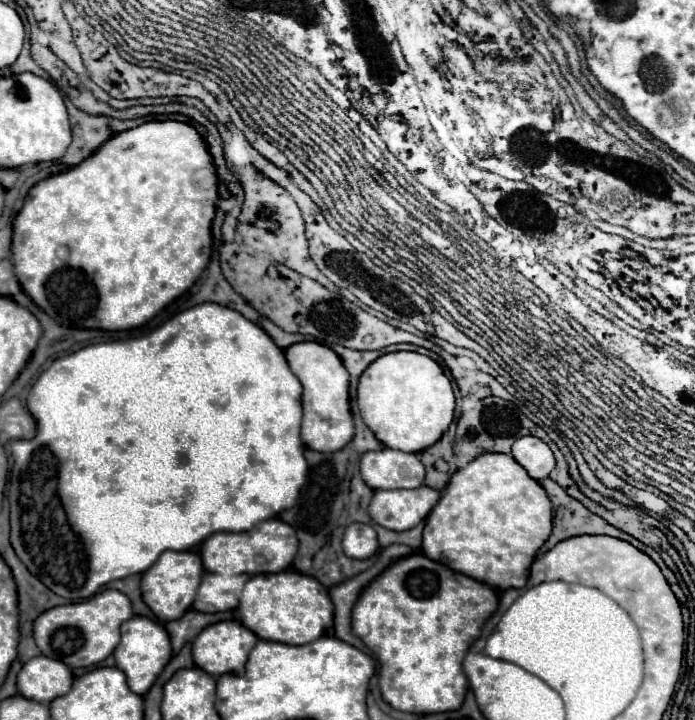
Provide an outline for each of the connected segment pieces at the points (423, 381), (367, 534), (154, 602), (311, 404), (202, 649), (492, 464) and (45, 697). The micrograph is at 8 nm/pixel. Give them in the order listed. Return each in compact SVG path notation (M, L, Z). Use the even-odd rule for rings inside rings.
M394 351L368 365L358 383L362 421L380 443L406 453L420 453L440 439L454 419L454 393L442 367L416 351Z
M352 523L346 527L342 547L344 547L344 553L352 559L366 559L378 549L376 531L372 529L372 525Z
M164 551L158 561L142 575L142 597L144 603L154 611L160 621L180 619L196 597L202 579L202 559L192 551Z
M316 341L294 343L284 349L286 361L292 373L302 383L302 441L314 451L338 451L354 437L354 423L350 415L350 397L348 397L348 371L344 369L340 357L326 345Z
M220 621L208 625L192 643L194 663L210 675L244 671L244 663L256 635L238 621Z
M484 453L452 475L450 483L442 491L440 501L426 517L422 549L430 559L436 559L464 575L472 575L472 579L480 579L494 589L524 589L534 555L544 545L550 531L552 503L544 487L536 479L532 479L524 471L524 467L520 467L520 463L512 459L512 455Z
M38 655L24 663L18 673L18 691L26 699L38 703L50 703L52 699L66 695L72 687L72 671L58 659Z

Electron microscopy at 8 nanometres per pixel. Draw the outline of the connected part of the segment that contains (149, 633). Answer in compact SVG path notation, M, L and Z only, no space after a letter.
M134 615L132 619L124 621L120 631L122 631L122 641L114 649L116 667L120 667L120 671L124 671L124 675L128 677L128 685L132 687L132 691L144 695L172 657L170 637L160 623L154 623L152 619L142 615Z

